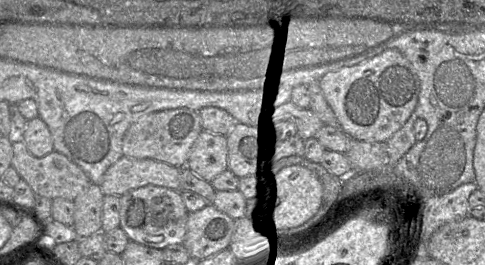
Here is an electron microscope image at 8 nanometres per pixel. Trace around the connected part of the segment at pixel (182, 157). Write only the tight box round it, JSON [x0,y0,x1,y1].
[123,108,202,167]

